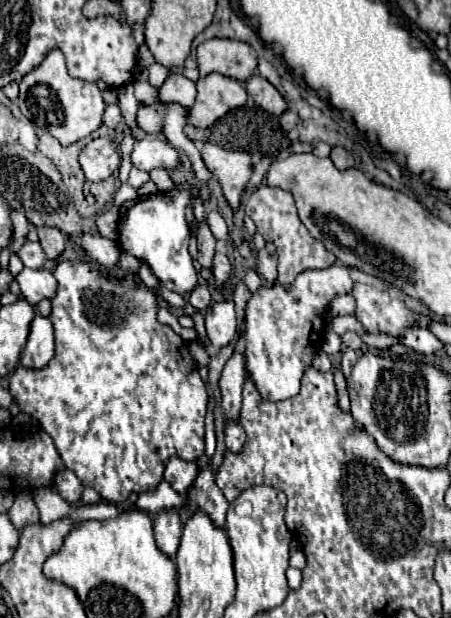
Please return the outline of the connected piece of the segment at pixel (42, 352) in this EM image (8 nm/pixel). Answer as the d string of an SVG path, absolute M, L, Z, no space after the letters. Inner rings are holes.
M34 312L28 342L24 344L20 364L26 368L44 368L54 356L54 328L50 318Z

